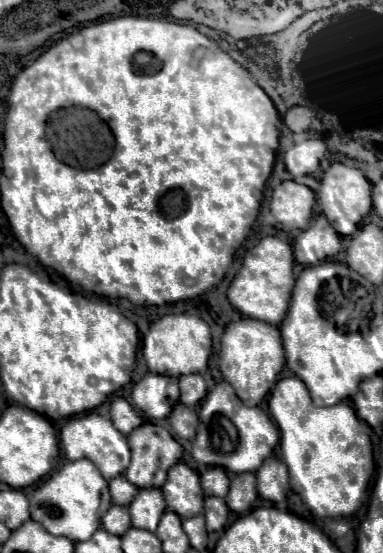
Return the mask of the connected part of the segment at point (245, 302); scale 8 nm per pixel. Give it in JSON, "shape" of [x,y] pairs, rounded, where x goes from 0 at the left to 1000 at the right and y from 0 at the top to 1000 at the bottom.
{"shape":[[[721,427],[684,430],[658,452],[642,456],[632,485],[595,521],[601,550],[616,561],[627,561],[637,571],[674,575],[726,590],[731,579],[742,575],[742,564],[752,561],[757,535],[762,535],[762,514],[768,514],[762,485],[768,485],[762,445]]]}

